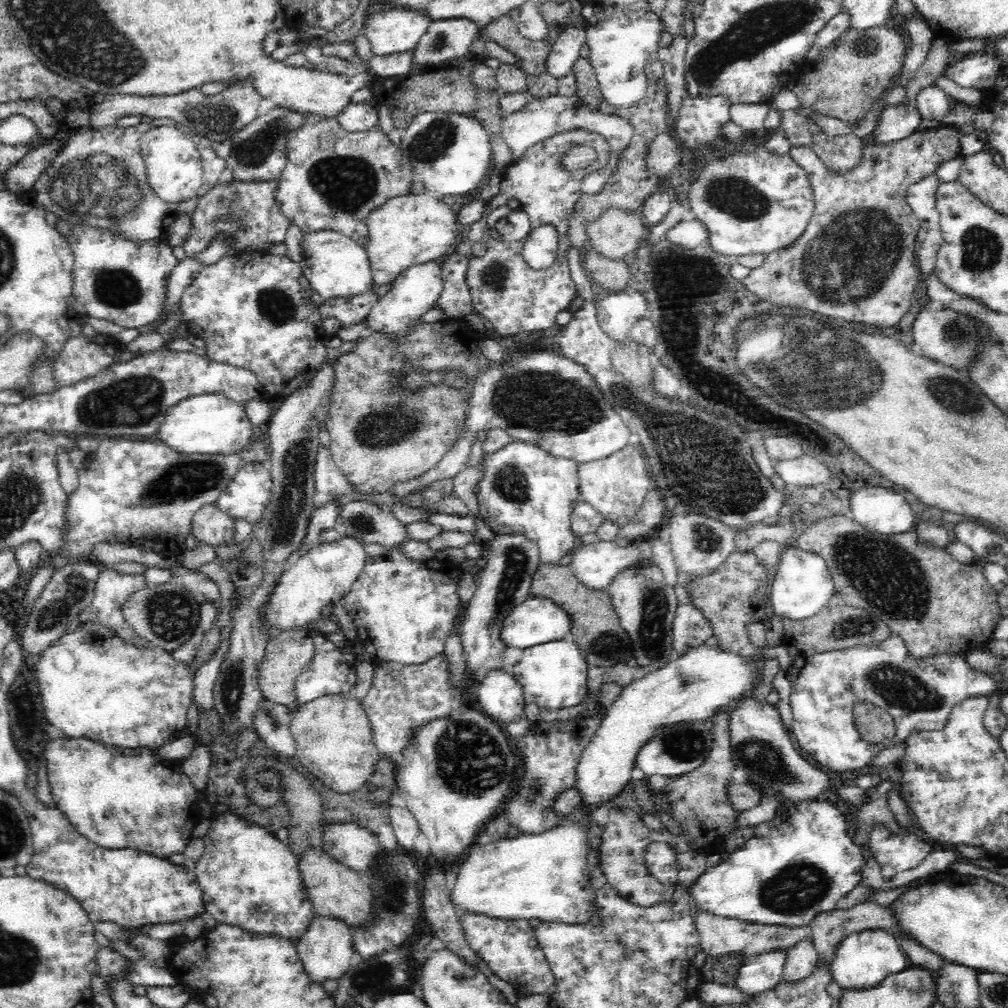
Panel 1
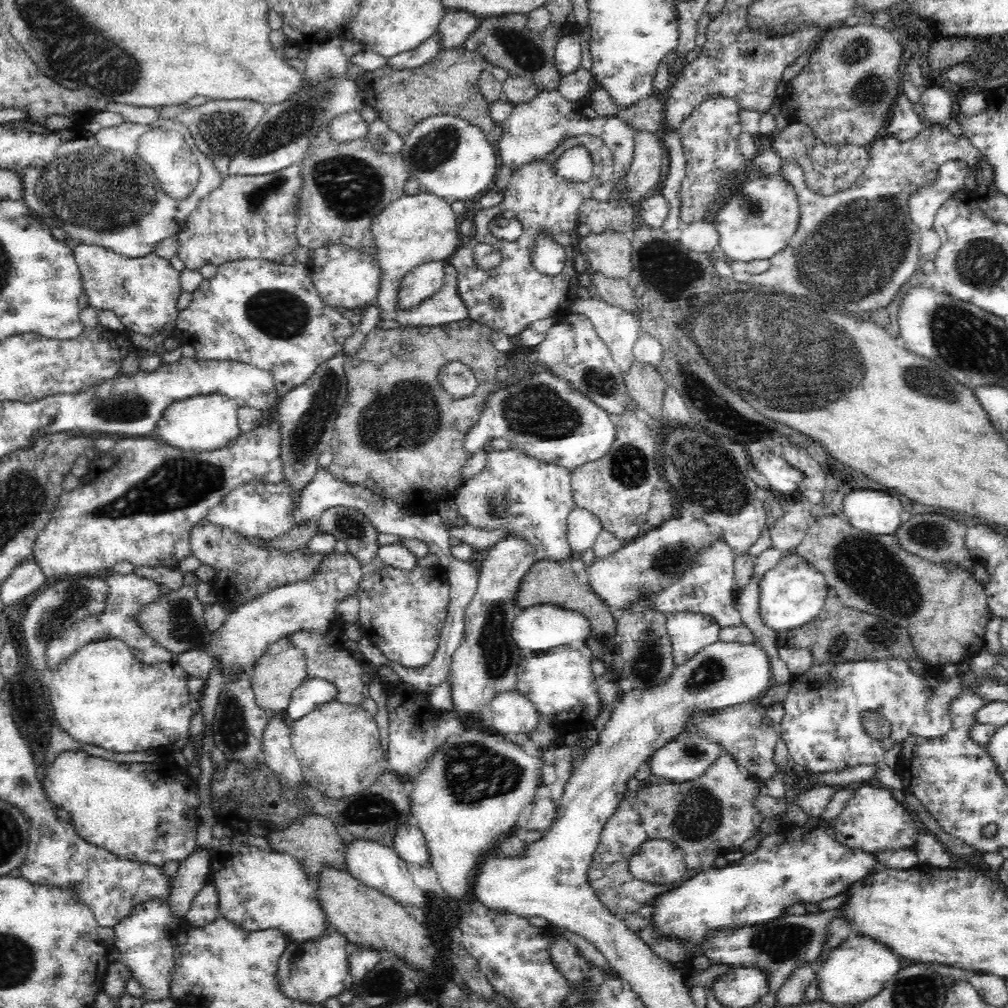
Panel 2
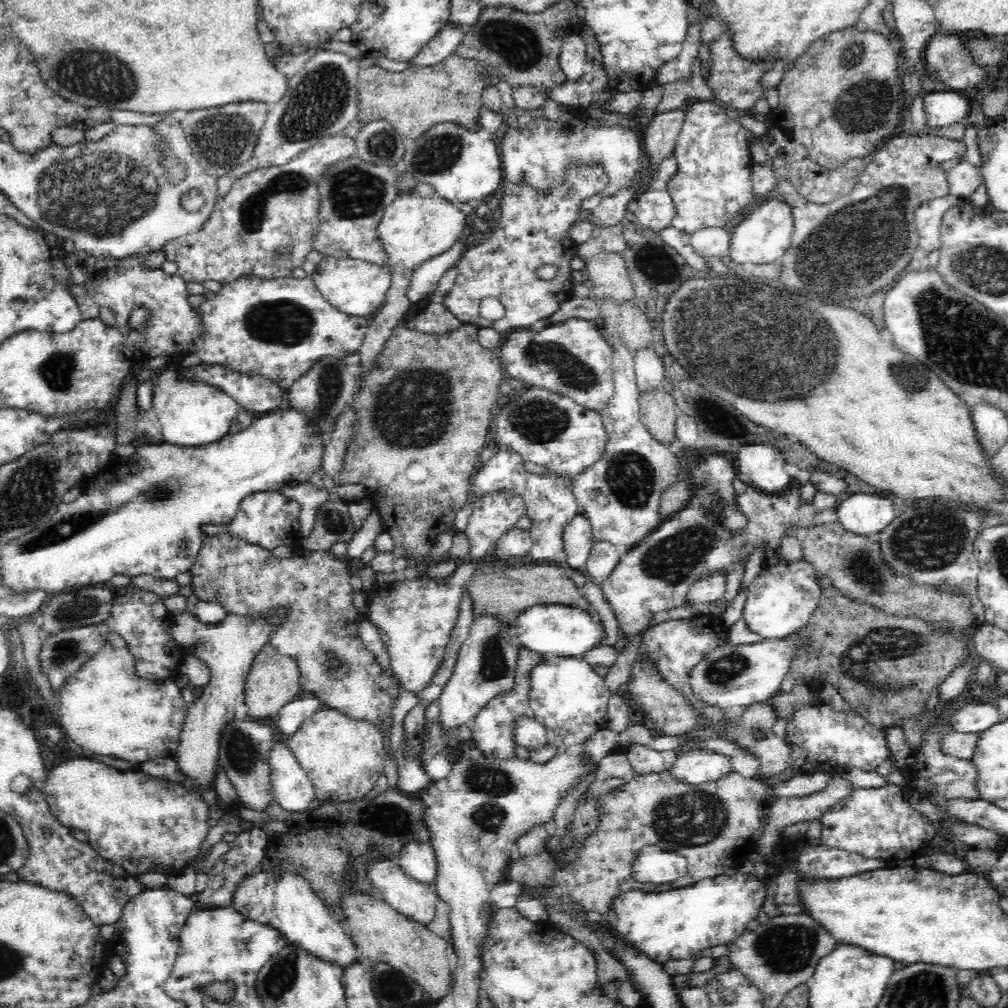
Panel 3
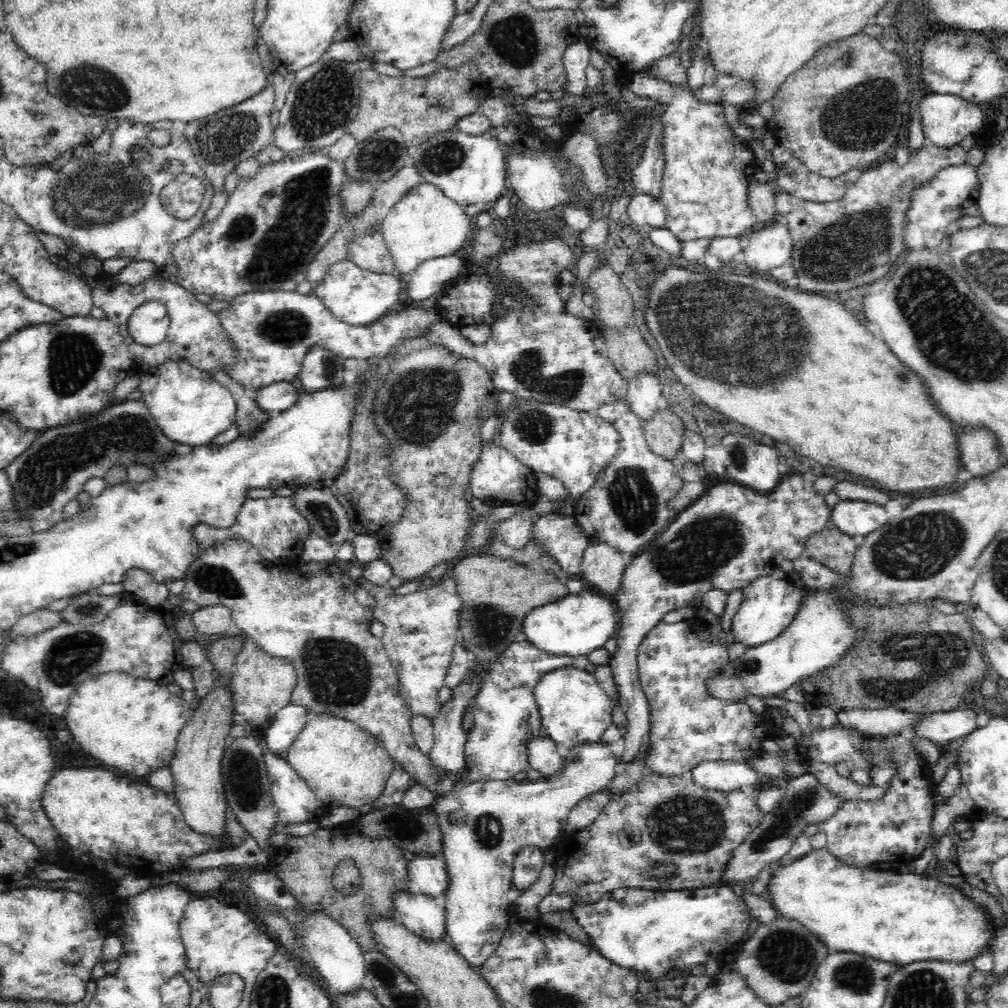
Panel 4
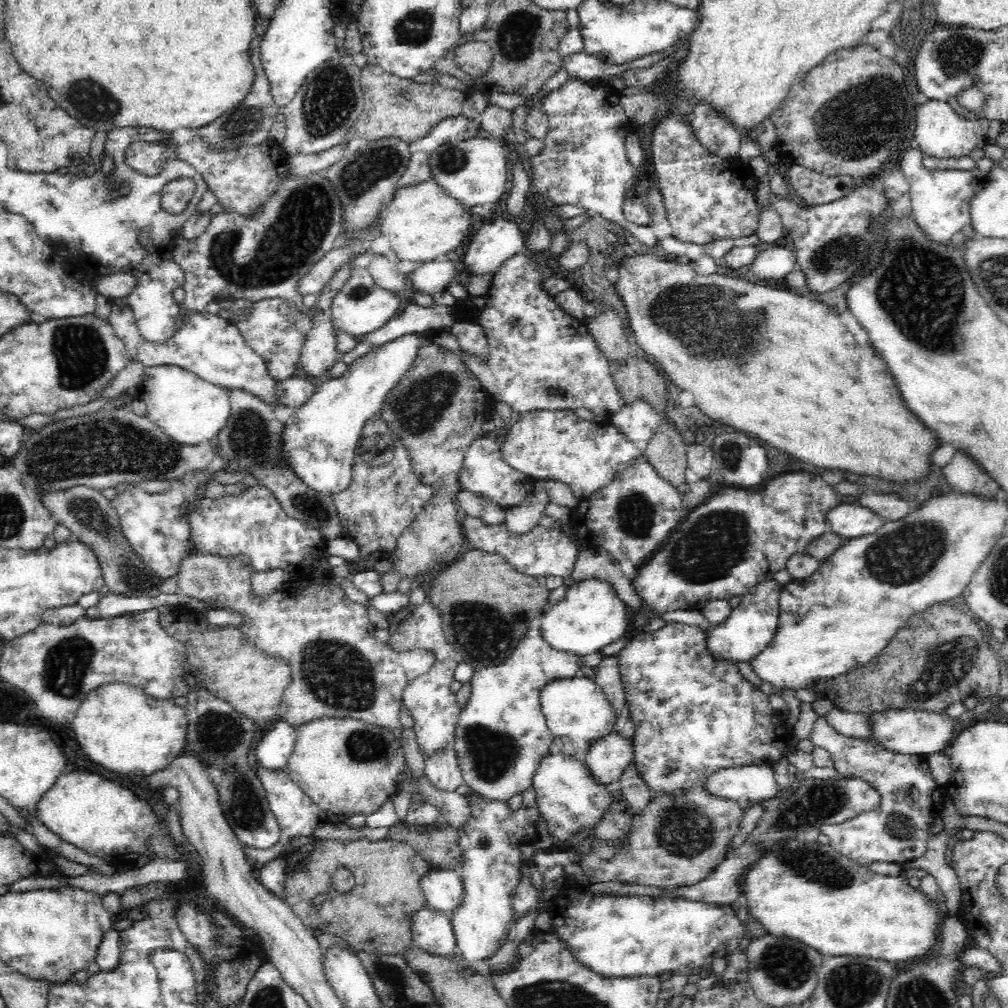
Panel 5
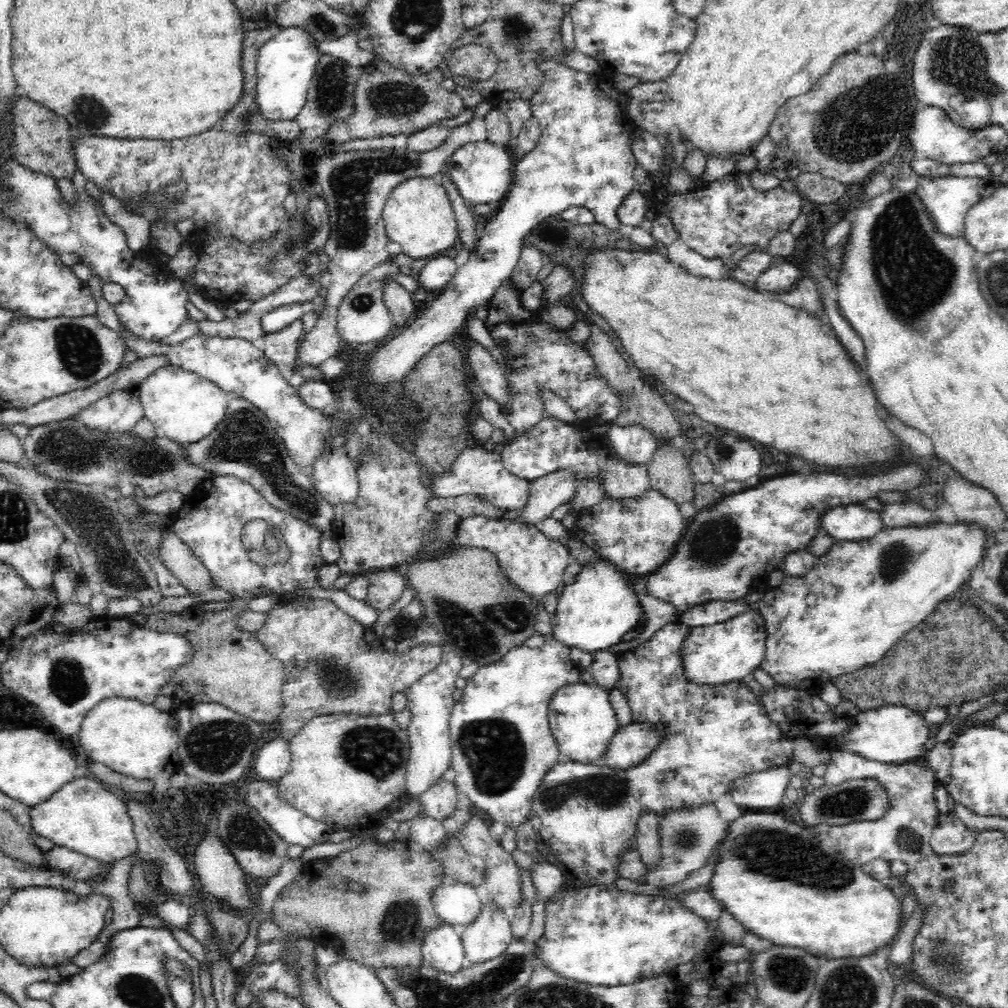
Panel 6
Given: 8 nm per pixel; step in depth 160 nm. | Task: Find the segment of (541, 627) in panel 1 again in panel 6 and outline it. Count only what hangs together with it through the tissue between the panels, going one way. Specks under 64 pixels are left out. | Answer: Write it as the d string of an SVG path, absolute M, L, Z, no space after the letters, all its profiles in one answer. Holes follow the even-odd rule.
M582 560L582 570L573 583L559 589L556 610L552 612L552 637L560 644L578 647L590 653L604 650L621 642L622 636L633 630L645 618L636 591L624 579L626 571L612 561Z

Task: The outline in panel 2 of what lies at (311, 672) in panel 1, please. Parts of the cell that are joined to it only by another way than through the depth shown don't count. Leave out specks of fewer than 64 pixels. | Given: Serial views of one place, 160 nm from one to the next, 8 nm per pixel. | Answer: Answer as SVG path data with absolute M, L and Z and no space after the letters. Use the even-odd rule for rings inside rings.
M304 678L304 682L292 691L292 698L286 708L286 718L294 722L302 718L318 704L335 698L336 687L321 678Z

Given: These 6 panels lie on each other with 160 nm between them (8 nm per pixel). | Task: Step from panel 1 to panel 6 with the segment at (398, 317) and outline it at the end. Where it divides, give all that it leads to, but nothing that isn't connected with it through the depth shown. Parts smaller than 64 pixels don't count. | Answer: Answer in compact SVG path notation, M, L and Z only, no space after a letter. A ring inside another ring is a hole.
M434 256L418 274L419 286L427 291L443 292L448 282L455 278L457 266L448 256Z

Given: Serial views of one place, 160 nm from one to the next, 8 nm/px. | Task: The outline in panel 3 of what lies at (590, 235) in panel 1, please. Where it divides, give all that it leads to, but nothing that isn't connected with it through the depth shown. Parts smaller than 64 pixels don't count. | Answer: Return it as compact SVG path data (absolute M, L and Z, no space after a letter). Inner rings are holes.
M600 251L590 255L584 275L594 300L612 298L621 302L635 301L631 276L622 251Z

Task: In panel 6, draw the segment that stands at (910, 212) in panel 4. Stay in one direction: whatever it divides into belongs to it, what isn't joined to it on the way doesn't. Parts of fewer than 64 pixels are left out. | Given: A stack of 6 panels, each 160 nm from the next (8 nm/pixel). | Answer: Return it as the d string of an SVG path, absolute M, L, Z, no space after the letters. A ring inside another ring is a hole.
M916 174L916 177L918 179L914 194L920 198L920 204L924 205L925 212L928 212L933 228L950 237L964 237L967 210L993 191L992 181L995 179L990 176L988 179L968 178L968 175Z

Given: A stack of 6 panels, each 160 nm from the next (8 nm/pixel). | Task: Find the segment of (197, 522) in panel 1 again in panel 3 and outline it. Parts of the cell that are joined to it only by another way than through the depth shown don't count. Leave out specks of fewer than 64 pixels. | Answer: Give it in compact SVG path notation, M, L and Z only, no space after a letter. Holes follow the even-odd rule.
M228 533L202 535L201 550L191 566L191 586L194 596L200 601L219 602L229 614L236 616L264 616L274 608L287 608L284 617L271 628L268 645L280 654L291 655L299 665L300 691L313 692L326 707L332 707L356 719L382 724L391 728L392 706L398 698L399 682L386 673L378 664L377 654L370 652L358 634L362 612L354 607L354 592L349 584L349 569L346 559L336 558L329 552L312 552L312 562L306 556L280 559L263 547L249 544Z

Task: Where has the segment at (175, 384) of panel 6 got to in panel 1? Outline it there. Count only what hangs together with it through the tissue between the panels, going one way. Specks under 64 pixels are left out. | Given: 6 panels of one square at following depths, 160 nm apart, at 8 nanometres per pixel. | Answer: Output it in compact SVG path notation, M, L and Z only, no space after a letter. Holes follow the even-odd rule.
M198 394L178 402L177 406L168 410L158 429L158 440L178 453L224 456L240 454L254 442L254 423L246 415L242 404L225 398L223 394Z

